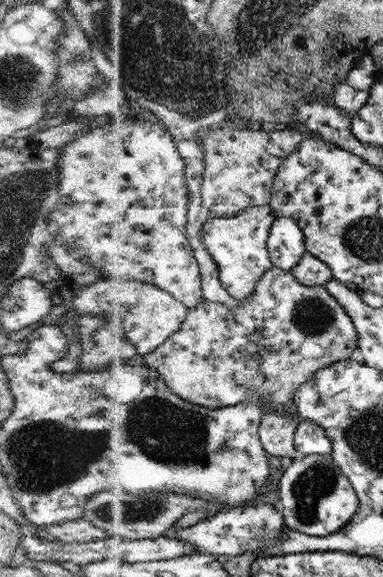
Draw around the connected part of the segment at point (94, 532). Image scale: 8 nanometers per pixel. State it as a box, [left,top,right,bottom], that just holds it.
[44,518,112,543]

